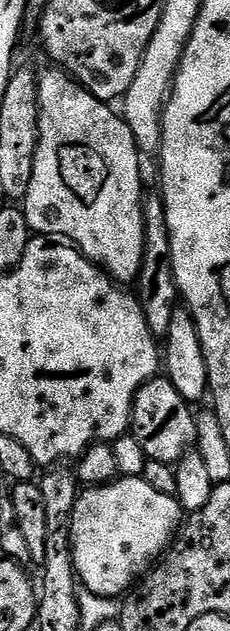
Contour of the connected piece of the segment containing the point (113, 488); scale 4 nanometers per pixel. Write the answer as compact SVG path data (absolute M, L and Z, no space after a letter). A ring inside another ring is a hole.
M121 476L105 486L81 489L72 517L72 555L79 585L103 598L127 595L171 547L181 525L180 503L173 495L150 488L142 476Z

